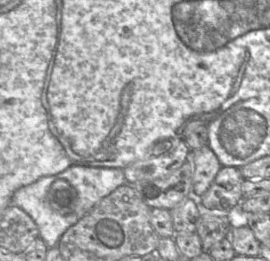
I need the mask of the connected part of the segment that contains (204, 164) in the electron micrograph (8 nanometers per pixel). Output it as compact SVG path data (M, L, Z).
M208 145L190 150L189 159L194 166L192 196L200 198L208 190L222 165Z

